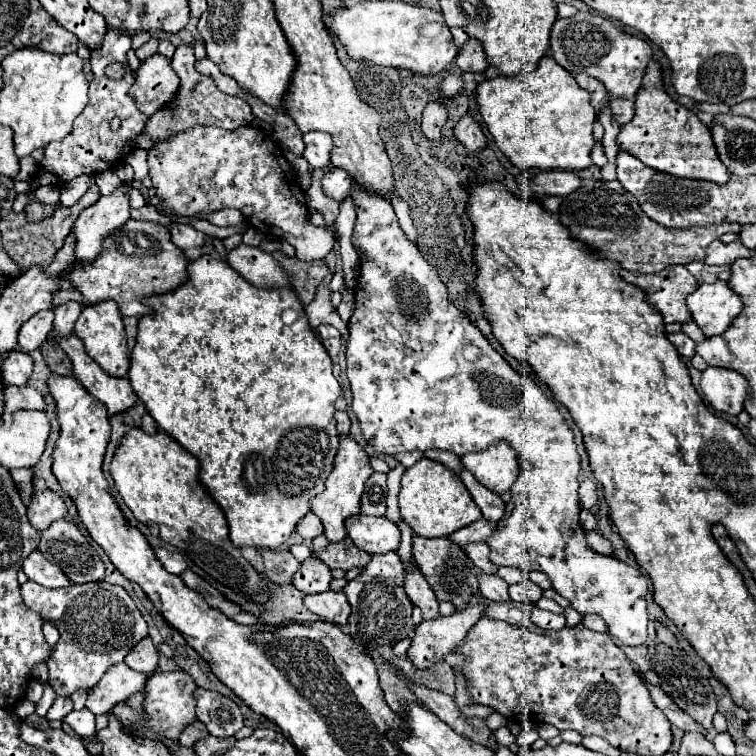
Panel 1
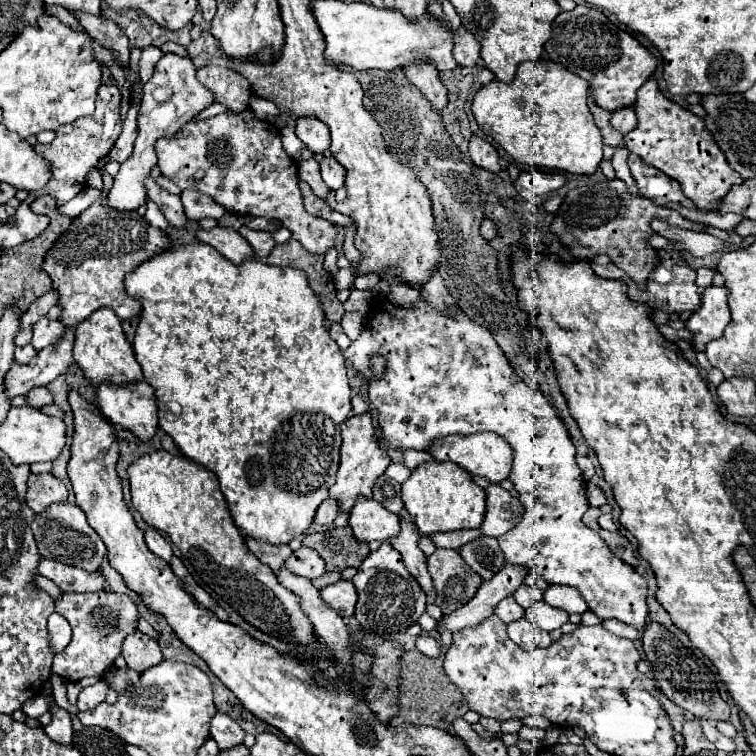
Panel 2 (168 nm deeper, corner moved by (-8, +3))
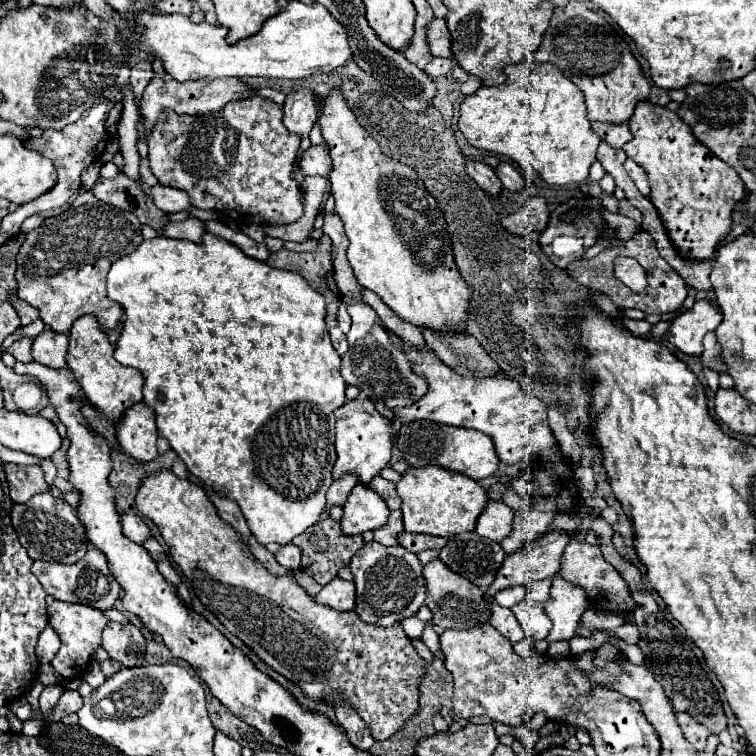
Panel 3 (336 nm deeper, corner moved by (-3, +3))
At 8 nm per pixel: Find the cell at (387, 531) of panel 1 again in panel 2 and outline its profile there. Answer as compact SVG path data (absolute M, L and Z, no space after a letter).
M360 498L348 518L348 526L360 542L386 542L400 534L400 518L380 502Z

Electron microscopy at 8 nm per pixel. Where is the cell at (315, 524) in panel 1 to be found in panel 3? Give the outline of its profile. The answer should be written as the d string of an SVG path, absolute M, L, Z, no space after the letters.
M353 472L343 474L341 478L333 480L333 484L327 490L327 510L331 510L333 504L345 504L345 498L349 496L349 492L353 490L353 486L357 482L359 482L359 478Z

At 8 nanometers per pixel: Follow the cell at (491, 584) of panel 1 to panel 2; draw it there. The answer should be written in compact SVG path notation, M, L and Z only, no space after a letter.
M506 596L498 606L496 606L496 614L508 624L514 618L522 618L524 616L524 608L514 600L514 596Z

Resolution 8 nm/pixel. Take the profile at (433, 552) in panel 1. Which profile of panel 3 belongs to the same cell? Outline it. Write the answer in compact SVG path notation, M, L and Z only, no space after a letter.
M439 558L429 562L423 568L423 576L427 582L427 600L425 604L433 612L433 624L441 628L455 628L455 630L469 630L475 624L485 624L489 622L491 610L489 602L483 596L483 590L479 586L473 586L467 578L461 578L459 574L453 574Z

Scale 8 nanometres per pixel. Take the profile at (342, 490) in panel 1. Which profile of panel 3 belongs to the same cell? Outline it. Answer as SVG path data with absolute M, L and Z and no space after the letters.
M349 400L335 410L335 448L337 462L333 466L333 478L339 478L345 472L357 472L359 480L367 484L377 476L391 460L391 418L379 414L375 404L369 400Z

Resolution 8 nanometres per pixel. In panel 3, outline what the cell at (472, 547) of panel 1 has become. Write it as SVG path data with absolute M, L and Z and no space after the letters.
M465 532L447 540L439 550L439 560L445 562L449 570L477 584L483 592L489 590L495 574L503 564L503 548L475 532Z

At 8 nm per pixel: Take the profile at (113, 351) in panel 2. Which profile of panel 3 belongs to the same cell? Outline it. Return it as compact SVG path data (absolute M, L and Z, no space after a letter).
M81 316L73 322L69 332L69 350L67 350L67 366L75 376L75 382L83 388L89 404L103 412L111 424L121 422L121 416L127 408L143 400L143 376L137 368L121 366L113 358L113 346L107 340L107 334L97 326L93 316Z

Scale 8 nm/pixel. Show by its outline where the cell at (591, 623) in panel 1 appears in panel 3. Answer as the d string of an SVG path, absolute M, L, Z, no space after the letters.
M631 624L619 626L615 630L615 636L621 638L623 642L627 642L627 644L637 644L639 642L639 630L637 630L637 626L631 626Z

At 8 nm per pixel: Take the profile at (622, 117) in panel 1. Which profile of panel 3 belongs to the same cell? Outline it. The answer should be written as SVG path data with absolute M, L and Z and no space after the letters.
M591 122L591 130L609 146L621 148L625 142L629 142L633 136L629 132L627 124L609 124L609 122Z

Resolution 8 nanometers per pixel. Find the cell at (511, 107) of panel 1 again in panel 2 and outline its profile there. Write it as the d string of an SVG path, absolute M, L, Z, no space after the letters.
M524 62L512 84L492 80L472 102L480 130L494 138L518 163L592 174L602 162L602 134L586 106L590 84L556 62Z

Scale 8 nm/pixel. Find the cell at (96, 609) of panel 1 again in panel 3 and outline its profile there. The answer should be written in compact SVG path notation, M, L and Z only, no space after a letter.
M55 600L49 608L49 624L57 630L61 638L61 648L51 660L51 666L55 668L57 674L61 674L65 680L69 678L81 678L87 672L89 660L93 652L101 644L101 630L109 624L109 620L103 616L103 612L93 610L91 606L81 606L81 604L67 604L61 600Z

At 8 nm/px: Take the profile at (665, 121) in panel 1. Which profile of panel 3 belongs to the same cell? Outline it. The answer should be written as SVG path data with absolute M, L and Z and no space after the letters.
M639 102L629 120L629 130L633 140L623 150L647 172L651 184L649 200L657 208L675 250L689 260L713 260L715 246L731 230L735 206L745 198L745 184L739 174L709 148L701 146L677 112L667 112L663 106Z

